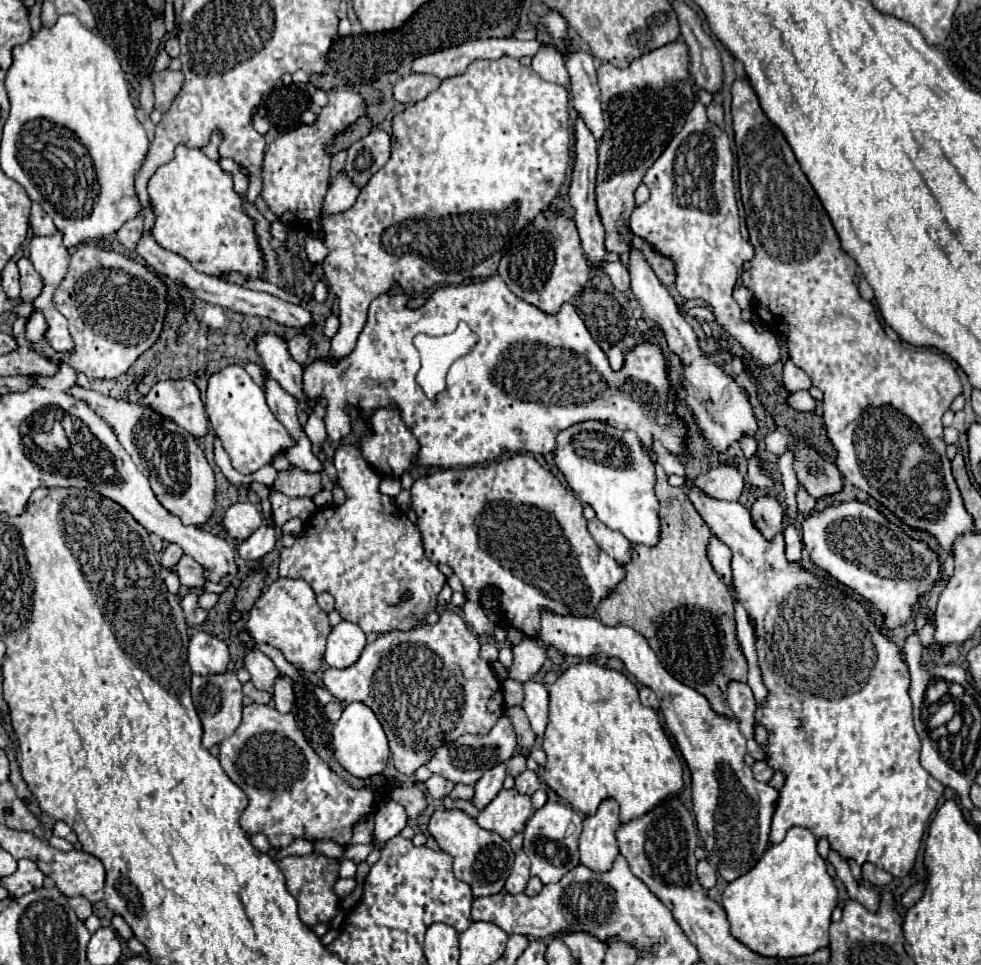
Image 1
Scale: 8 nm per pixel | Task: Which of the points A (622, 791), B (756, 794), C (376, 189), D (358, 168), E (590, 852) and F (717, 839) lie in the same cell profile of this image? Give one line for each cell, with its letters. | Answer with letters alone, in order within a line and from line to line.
A
B F
C
D
E

